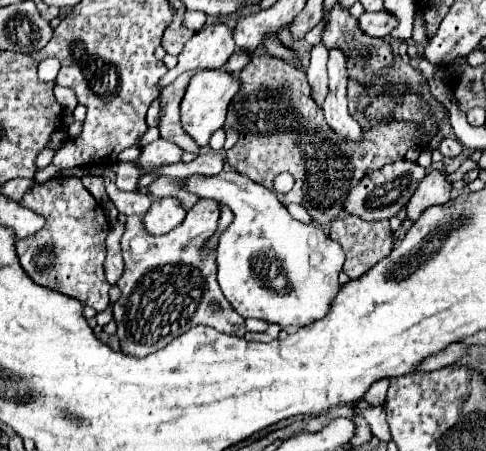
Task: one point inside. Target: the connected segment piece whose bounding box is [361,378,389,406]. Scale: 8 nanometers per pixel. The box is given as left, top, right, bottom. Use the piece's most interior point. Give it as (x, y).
(375, 395)

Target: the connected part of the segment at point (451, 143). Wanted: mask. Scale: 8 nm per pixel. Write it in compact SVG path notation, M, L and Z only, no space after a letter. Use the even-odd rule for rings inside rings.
M444 138L439 143L438 149L444 157L454 158L461 153L462 145L454 139Z

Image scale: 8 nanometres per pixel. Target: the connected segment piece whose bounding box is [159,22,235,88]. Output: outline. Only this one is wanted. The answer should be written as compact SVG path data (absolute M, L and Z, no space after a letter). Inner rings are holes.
M223 22L205 24L199 32L193 34L193 38L185 44L183 52L179 54L179 62L175 68L171 68L163 80L159 82L161 88L171 84L179 74L187 70L197 68L221 68L229 60L229 56L235 52L235 42L231 28Z

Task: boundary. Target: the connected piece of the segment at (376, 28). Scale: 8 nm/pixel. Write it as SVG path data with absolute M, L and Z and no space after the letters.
M387 10L365 12L359 18L359 28L371 36L385 38L387 34L391 34L391 30L395 30L395 18L391 18L391 14L387 14Z

